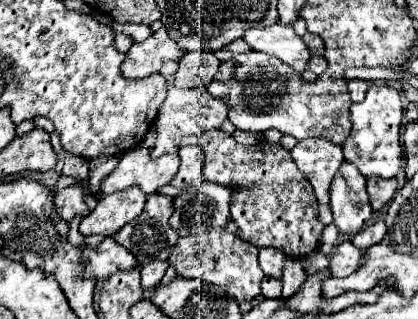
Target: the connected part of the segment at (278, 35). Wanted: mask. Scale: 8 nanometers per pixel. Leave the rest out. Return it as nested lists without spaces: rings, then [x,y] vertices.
[[[275,23],[263,29],[249,29],[243,37],[251,49],[269,53],[287,65],[291,65],[297,73],[303,73],[309,67],[309,49],[303,39],[293,31],[293,25]]]

